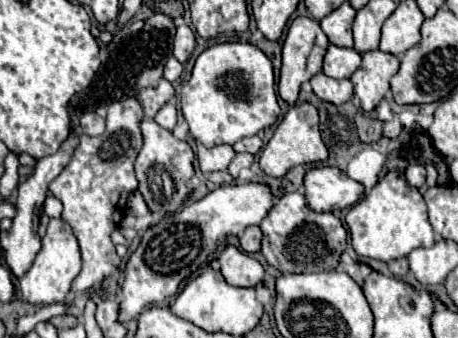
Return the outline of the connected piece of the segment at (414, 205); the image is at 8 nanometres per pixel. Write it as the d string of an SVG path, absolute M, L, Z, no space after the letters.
M390 170L382 178L378 178L370 192L366 192L364 198L348 210L346 226L356 254L382 262L408 256L414 248L428 248L436 242L424 198L414 186L408 184L402 170Z

